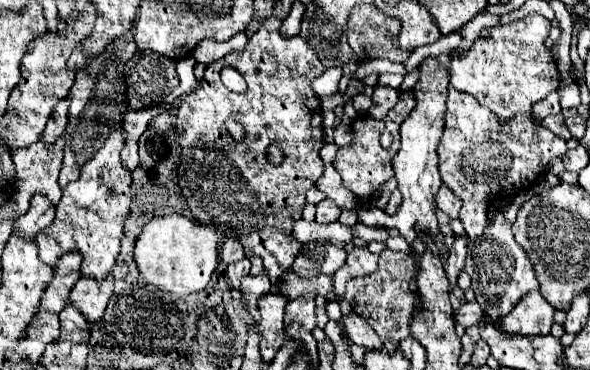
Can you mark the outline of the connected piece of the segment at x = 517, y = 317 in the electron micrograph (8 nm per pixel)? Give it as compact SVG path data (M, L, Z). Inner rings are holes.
M530 290L516 308L500 320L500 328L510 334L528 334L540 336L550 334L554 322L554 306L550 306L540 290Z

